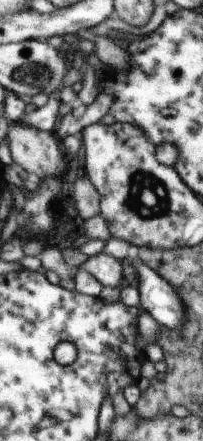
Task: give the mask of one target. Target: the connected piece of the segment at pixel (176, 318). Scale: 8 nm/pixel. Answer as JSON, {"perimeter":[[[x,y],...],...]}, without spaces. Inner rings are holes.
{"perimeter":[[[140,263],[134,265],[139,278],[140,306],[160,327],[176,331],[185,320],[185,307],[166,280]]]}

